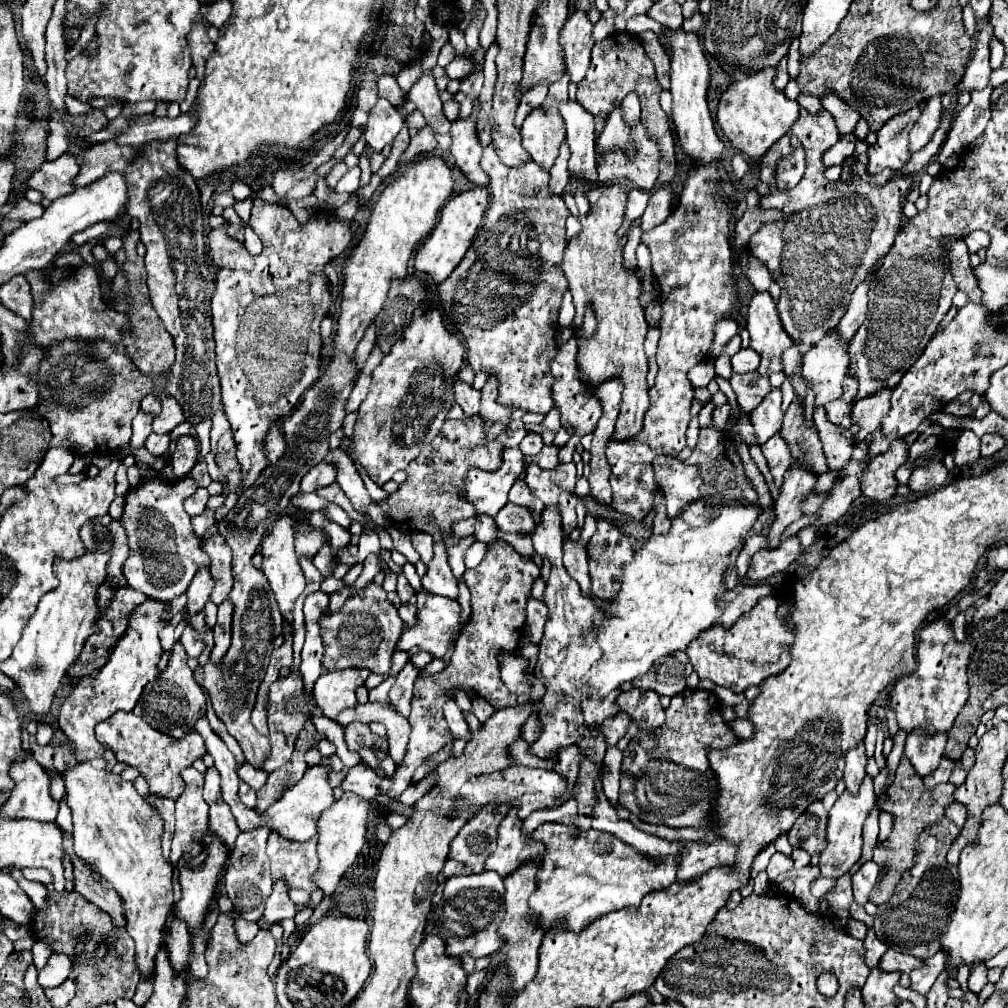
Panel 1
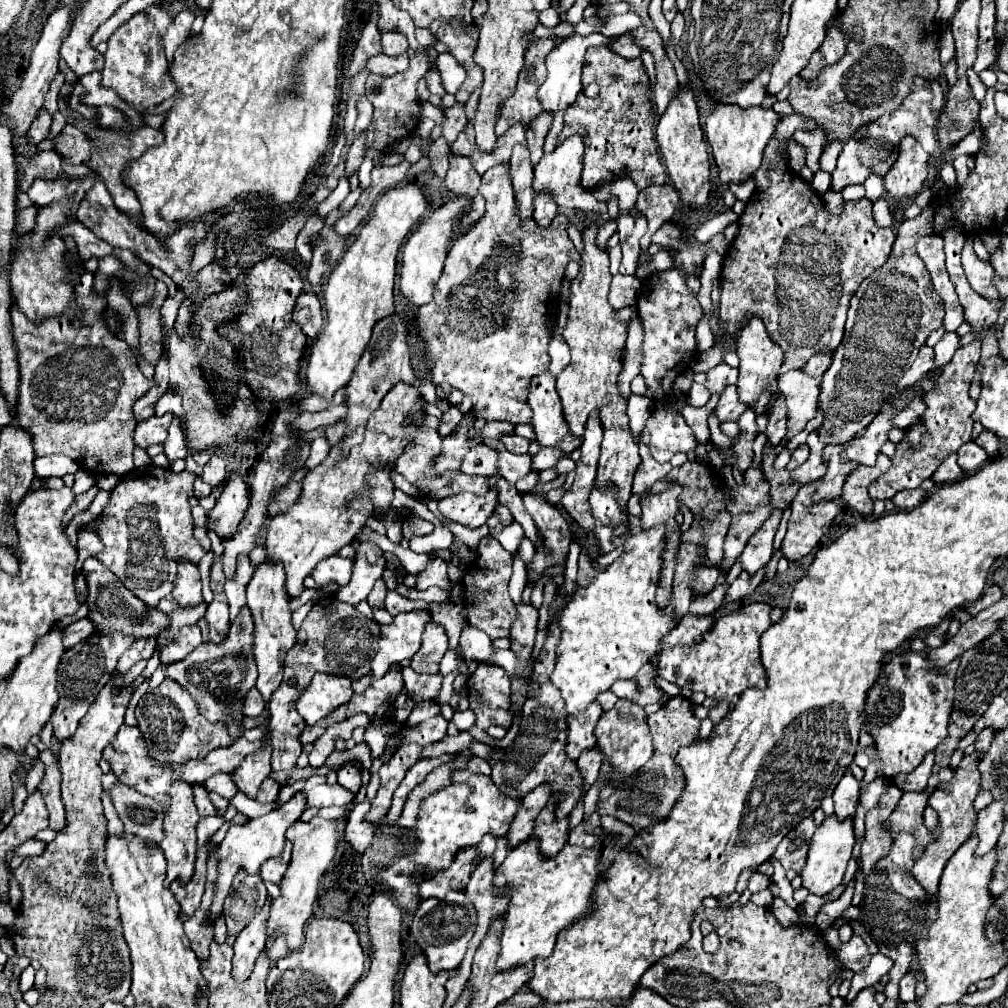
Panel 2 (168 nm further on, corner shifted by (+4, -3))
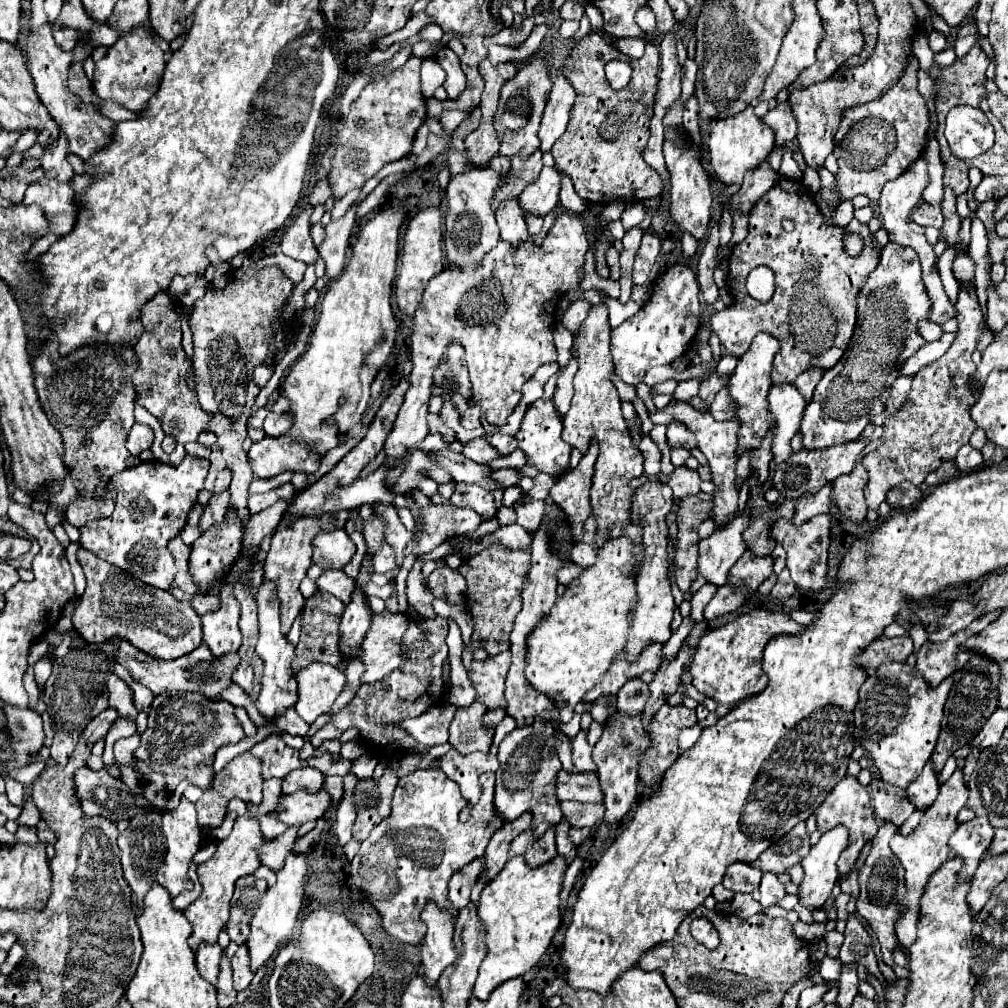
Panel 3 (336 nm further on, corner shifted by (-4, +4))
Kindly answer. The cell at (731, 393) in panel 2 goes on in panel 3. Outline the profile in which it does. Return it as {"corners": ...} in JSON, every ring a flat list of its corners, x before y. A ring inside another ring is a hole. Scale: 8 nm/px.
{"corners":[[722,387,718,393,716,393,716,399,710,407,710,415,716,419,716,421,726,421,726,419,732,419,734,417,734,411,732,411,732,397,728,393,728,387]]}

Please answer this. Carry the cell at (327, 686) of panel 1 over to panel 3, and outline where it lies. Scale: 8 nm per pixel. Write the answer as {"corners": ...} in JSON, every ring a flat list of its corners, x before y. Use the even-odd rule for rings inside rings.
{"corners":[[310,663,296,673,300,699,296,703,296,713,312,725,316,717,330,711,336,697,346,685,346,677,338,667,326,663]]}

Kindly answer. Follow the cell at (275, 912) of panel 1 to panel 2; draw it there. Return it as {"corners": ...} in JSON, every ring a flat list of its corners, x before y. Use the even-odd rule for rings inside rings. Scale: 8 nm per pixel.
{"corners":[[266,902,262,906,262,910,252,918,252,922,236,938,234,960,232,960,232,974,234,974,234,978,238,982,244,982,250,976,260,950,266,946,268,908,270,908,270,902]]}

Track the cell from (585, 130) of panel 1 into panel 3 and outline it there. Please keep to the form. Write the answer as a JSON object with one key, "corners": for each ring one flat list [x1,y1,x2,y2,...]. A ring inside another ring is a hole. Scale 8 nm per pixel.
{"corners":[[546,167,540,171,538,181,518,195,518,203,522,205,524,215,546,215,558,205,558,193,560,173,554,167]]}

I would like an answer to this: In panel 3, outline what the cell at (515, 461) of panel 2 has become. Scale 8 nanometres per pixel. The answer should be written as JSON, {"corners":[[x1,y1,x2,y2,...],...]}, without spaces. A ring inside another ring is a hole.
{"corners":[[480,437,480,439,470,439,470,441,464,445,462,453,464,453,468,459,476,461,476,463,488,463,488,461,492,461,492,459,500,459,498,451,492,451,490,443,486,443,484,437]]}

